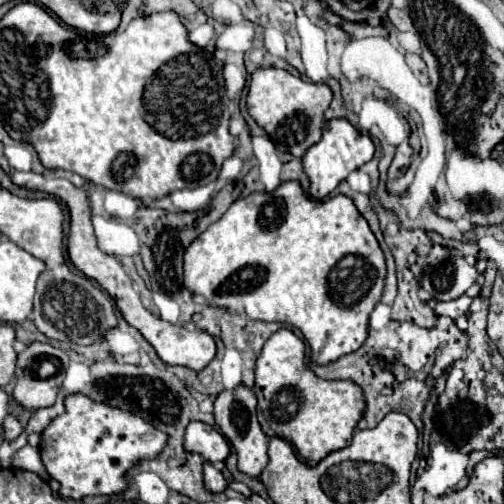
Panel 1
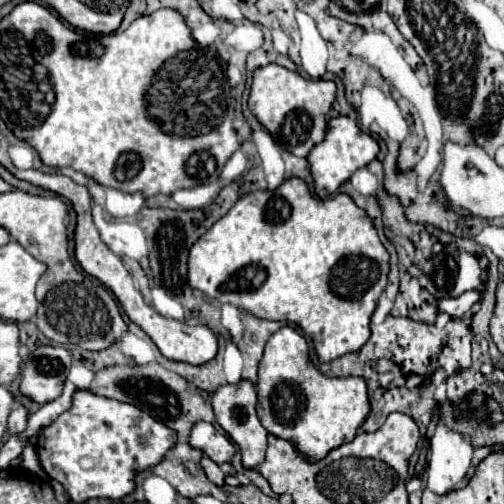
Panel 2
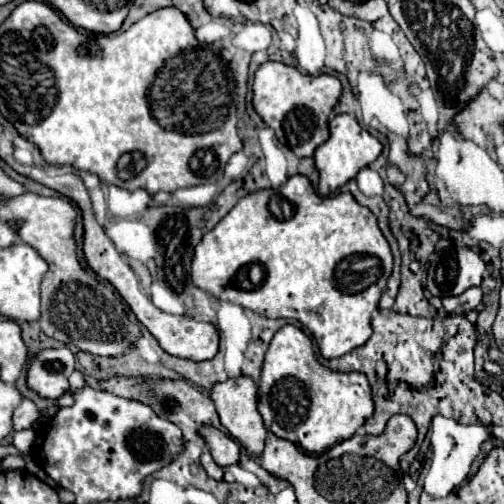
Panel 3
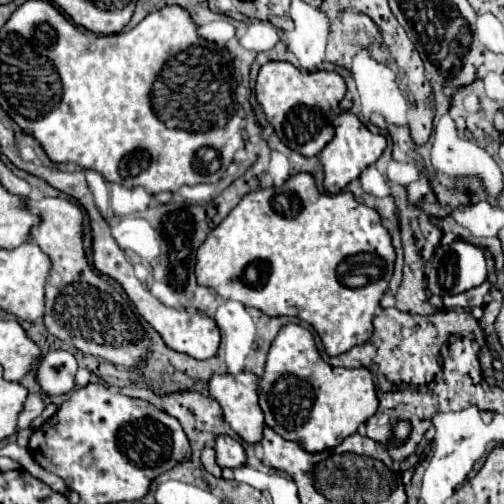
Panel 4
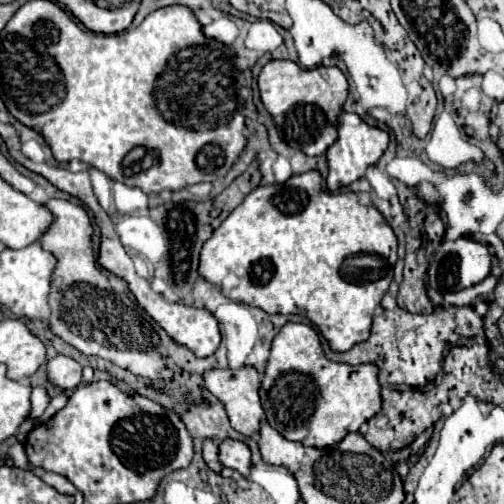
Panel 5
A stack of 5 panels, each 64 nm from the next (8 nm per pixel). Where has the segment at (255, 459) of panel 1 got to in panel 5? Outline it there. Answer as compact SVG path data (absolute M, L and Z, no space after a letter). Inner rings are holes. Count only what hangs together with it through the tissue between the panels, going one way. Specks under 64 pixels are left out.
M242 366L238 370L222 368L222 370L204 372L204 384L224 404L234 430L238 430L242 434L254 434L254 432L258 432L260 420L264 416L264 410L262 410L260 396L258 396L260 374L258 374L258 370L254 366Z

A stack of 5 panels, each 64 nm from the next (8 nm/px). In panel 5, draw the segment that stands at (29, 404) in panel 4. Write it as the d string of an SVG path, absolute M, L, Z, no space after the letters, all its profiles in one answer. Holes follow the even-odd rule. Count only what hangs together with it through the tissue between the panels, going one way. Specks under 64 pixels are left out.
M40 386L34 388L30 402L32 402L32 412L30 412L30 416L34 416L34 418L42 416L44 410L46 410L46 406L50 404L50 394L48 394L48 390L46 390L46 388L40 388Z

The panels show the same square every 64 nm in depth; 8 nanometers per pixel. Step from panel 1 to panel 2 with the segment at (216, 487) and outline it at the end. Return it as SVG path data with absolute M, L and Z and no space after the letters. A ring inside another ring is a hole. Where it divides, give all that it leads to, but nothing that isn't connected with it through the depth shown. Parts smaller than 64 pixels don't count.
M202 456L202 462L200 464L202 464L202 468L204 468L204 472L206 472L206 476L208 476L210 482L214 482L218 486L224 484L224 472L220 470L220 466L216 462L208 460L208 456Z

